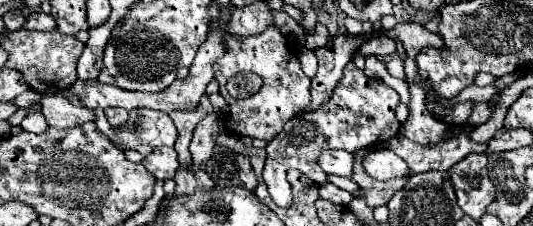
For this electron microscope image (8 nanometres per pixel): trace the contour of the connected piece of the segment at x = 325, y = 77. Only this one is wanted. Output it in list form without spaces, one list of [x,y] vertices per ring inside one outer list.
[[[334,35],[328,47],[318,47],[314,51],[318,57],[318,73],[312,79],[312,85],[310,85],[312,101],[304,113],[316,111],[316,107],[322,107],[324,103],[328,103],[330,95],[334,93],[334,87],[342,79],[342,71],[344,71],[346,63],[350,63],[350,55],[352,55],[354,47],[358,47],[360,43],[362,43],[362,39]]]

